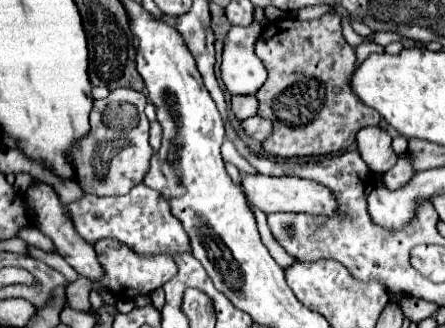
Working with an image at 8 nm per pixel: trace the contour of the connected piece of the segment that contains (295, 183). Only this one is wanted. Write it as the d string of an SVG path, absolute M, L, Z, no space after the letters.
M247 174L247 176L243 176L243 188L245 188L249 202L253 202L265 214L273 214L273 212L299 214L299 212L303 212L309 216L329 216L329 218L333 214L337 214L337 200L335 200L333 192L313 180L301 180L301 178L291 178L291 176L271 178L271 176L263 176L263 174L257 174L257 176Z

